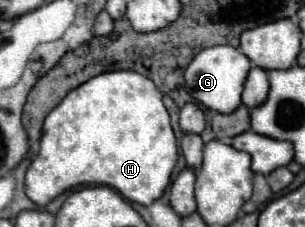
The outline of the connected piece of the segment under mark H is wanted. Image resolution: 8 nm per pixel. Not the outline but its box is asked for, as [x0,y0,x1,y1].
[25,70,177,208]

